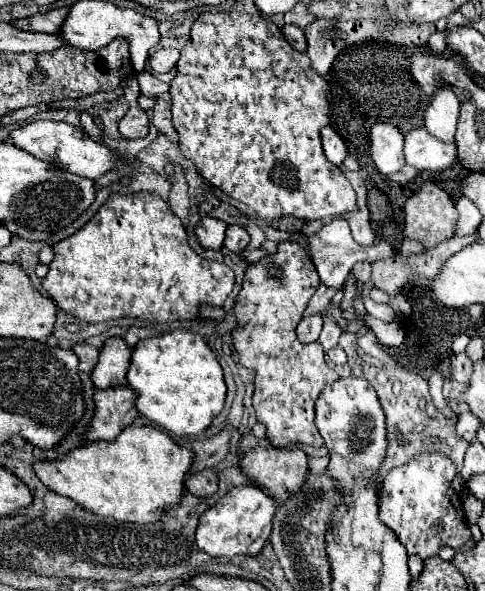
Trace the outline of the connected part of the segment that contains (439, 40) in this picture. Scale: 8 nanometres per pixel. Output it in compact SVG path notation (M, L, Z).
M435 32L429 40L427 40L427 46L433 50L433 52L437 52L437 54L441 54L441 52L445 52L445 48L447 48L447 32Z

